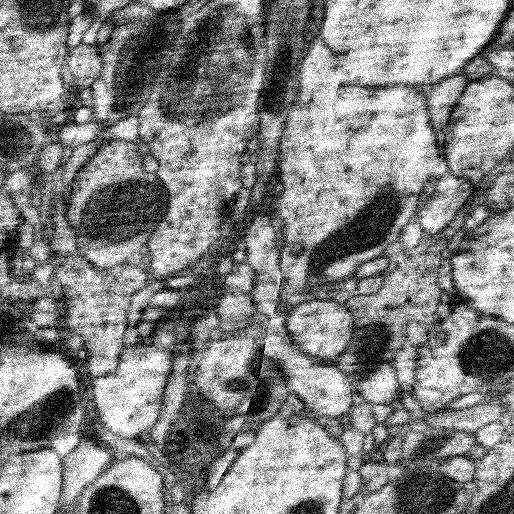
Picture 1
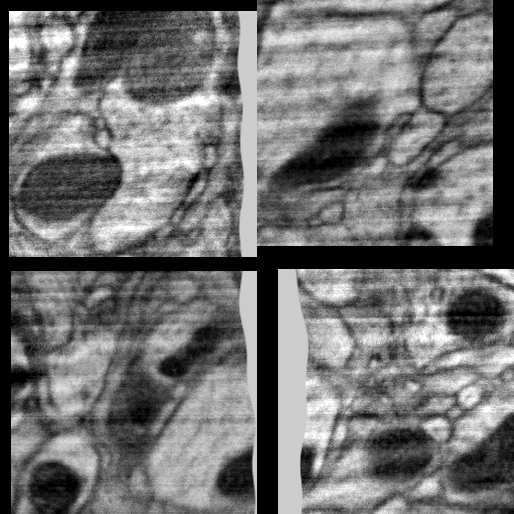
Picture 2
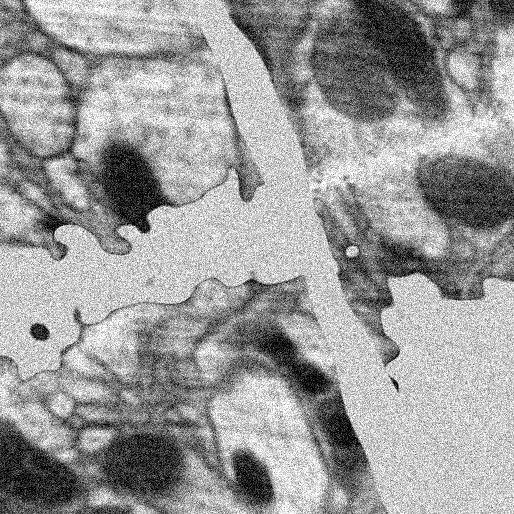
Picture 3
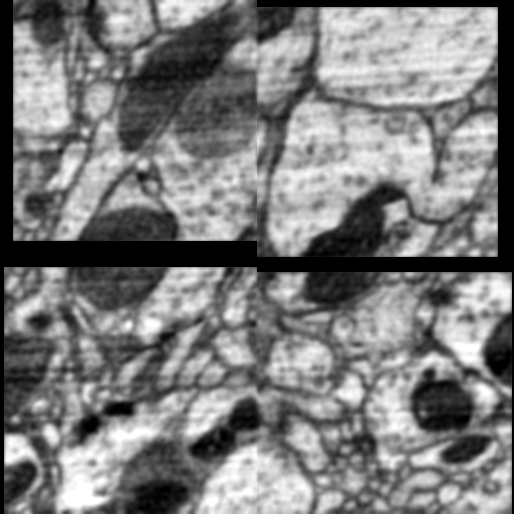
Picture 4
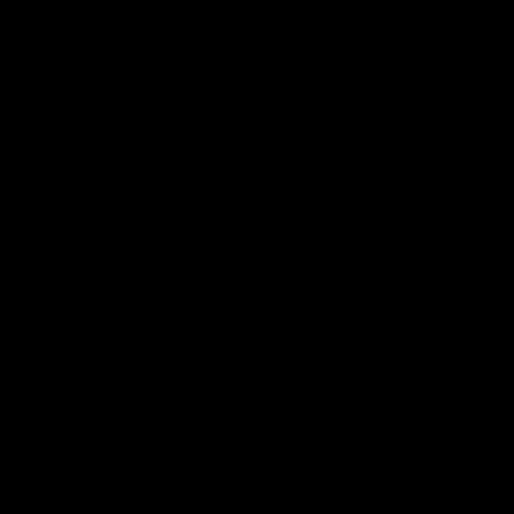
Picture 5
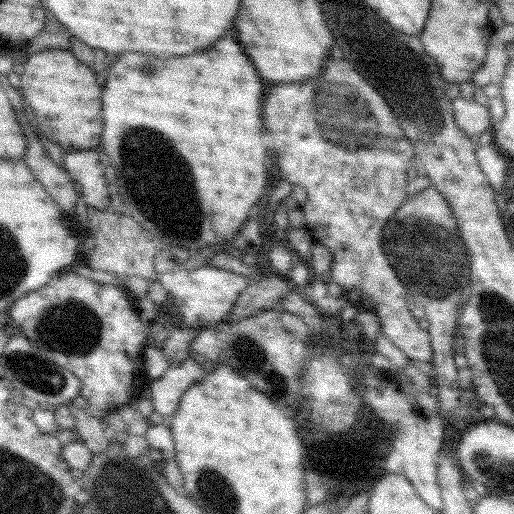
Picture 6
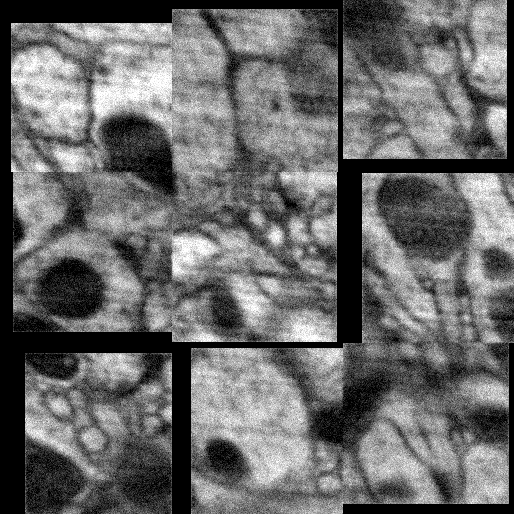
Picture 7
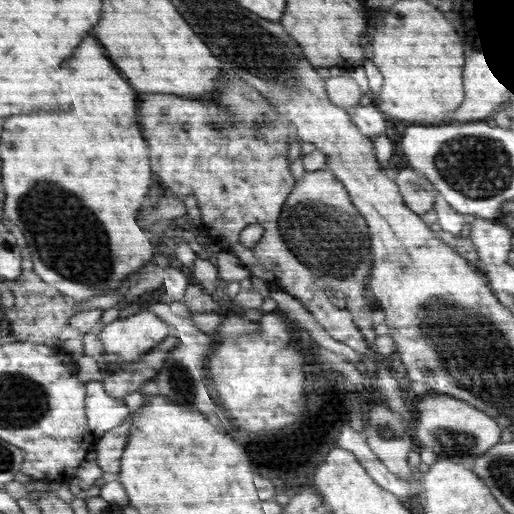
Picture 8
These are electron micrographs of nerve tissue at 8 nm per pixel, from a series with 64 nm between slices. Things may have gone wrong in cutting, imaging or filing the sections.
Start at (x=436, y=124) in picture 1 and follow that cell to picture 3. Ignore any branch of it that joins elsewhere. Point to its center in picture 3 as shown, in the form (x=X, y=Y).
(x=75, y=64)

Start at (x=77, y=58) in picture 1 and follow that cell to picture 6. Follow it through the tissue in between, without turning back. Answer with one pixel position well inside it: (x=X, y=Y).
(x=473, y=118)

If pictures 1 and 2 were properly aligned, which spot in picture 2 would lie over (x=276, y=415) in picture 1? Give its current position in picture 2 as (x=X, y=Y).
(x=218, y=367)

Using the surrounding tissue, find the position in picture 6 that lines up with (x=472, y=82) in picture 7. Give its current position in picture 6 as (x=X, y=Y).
(x=502, y=140)

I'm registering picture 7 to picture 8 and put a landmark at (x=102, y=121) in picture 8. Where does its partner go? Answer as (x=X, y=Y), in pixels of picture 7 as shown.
(x=192, y=78)

